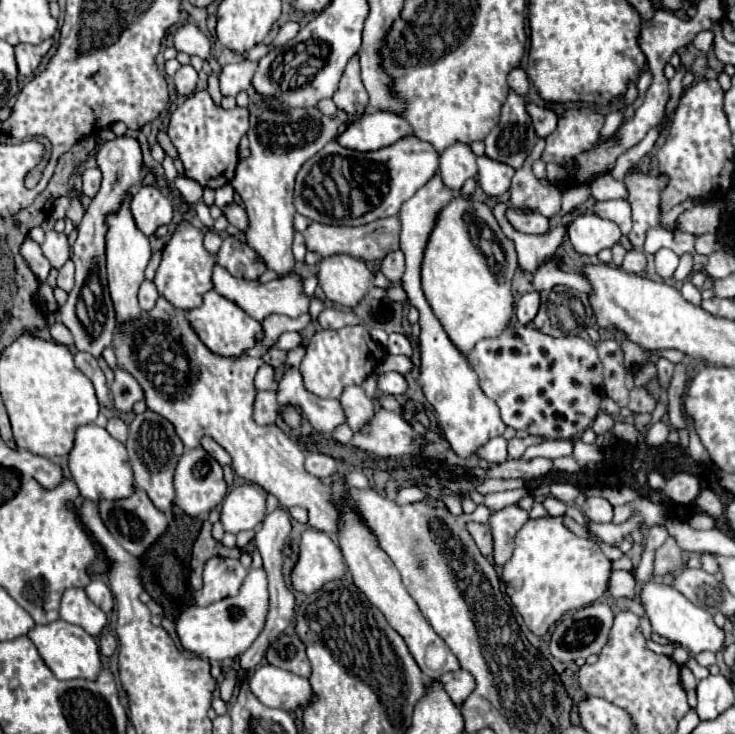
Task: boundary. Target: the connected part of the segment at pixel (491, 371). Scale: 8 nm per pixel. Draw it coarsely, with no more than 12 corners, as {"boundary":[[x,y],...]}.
{"boundary":[[508,325],[466,355],[514,429],[574,439],[604,397],[590,341]]}

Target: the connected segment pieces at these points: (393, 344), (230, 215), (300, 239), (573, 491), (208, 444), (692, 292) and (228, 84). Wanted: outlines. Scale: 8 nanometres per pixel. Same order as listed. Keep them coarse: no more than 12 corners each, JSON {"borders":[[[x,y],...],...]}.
{"borders":[[[392,333],[388,337],[388,352],[412,356],[411,343],[405,336]],[[228,205],[224,215],[240,231],[248,229],[248,215],[240,205]],[[302,233],[294,235],[292,251],[298,261],[304,261],[306,243]],[[554,483],[550,493],[564,503],[574,503],[580,489],[570,483]],[[212,437],[202,439],[204,447],[220,465],[230,463],[228,455]],[[688,279],[682,281],[680,293],[690,303],[700,303],[700,289]],[[244,59],[226,65],[222,95],[236,97],[250,89],[256,63]]]}

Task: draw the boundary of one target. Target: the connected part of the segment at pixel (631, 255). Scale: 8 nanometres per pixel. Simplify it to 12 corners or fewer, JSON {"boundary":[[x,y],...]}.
{"boundary":[[630,249],[622,269],[642,273],[646,267],[644,253]]}

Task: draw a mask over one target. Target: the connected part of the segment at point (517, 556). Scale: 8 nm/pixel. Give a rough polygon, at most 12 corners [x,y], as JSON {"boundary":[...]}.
{"boundary":[[528,519],[502,579],[534,635],[606,593],[610,559]]}

